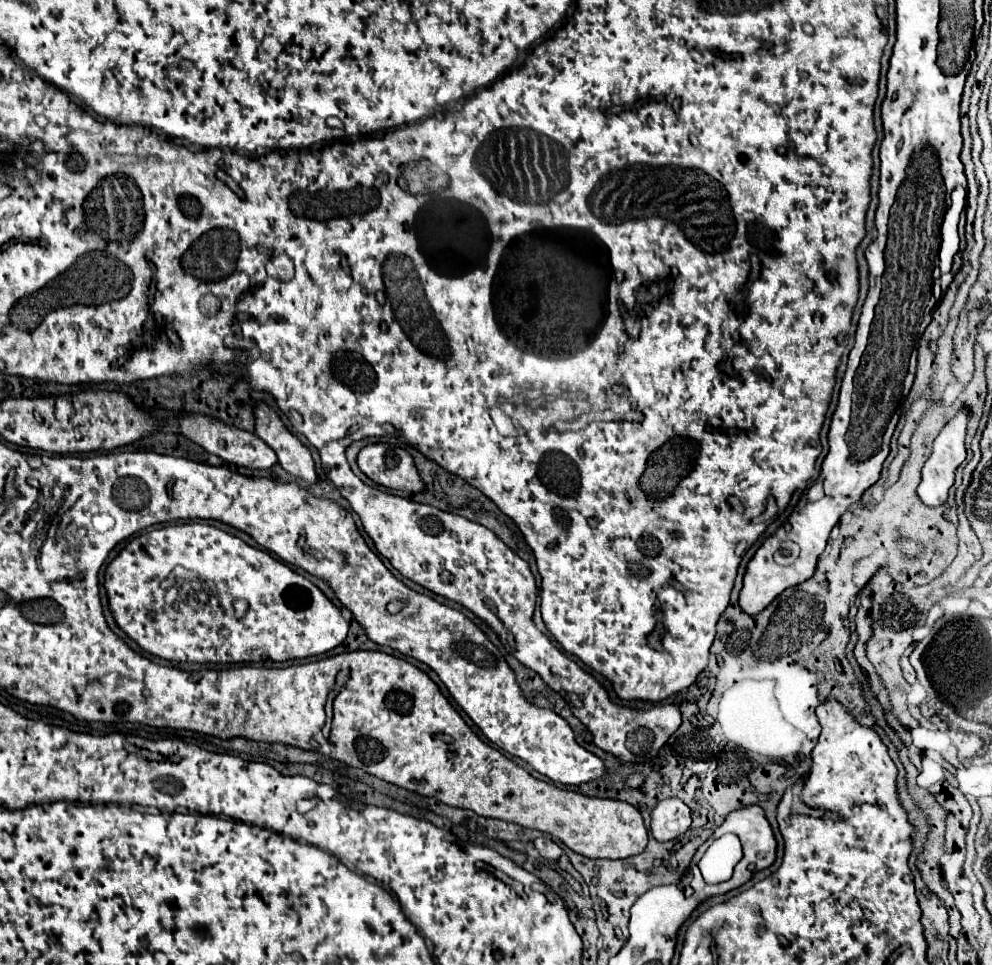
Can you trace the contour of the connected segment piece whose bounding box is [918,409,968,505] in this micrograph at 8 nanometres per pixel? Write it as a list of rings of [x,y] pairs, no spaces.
[[[962,409],[936,437],[930,459],[922,469],[922,483],[918,495],[926,505],[944,505],[948,489],[954,483],[956,467],[966,459],[964,435],[968,413]]]

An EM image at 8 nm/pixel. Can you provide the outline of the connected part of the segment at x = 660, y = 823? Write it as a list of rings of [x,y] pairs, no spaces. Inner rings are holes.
[[[671,797],[658,802],[652,811],[650,831],[656,841],[672,841],[686,833],[691,823],[691,810],[680,799]]]

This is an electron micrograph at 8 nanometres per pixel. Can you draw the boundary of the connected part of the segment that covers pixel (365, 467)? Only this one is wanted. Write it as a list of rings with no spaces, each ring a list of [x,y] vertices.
[[[372,443],[358,453],[358,467],[374,483],[396,491],[420,493],[424,491],[424,481],[414,467],[412,455],[396,445]]]

